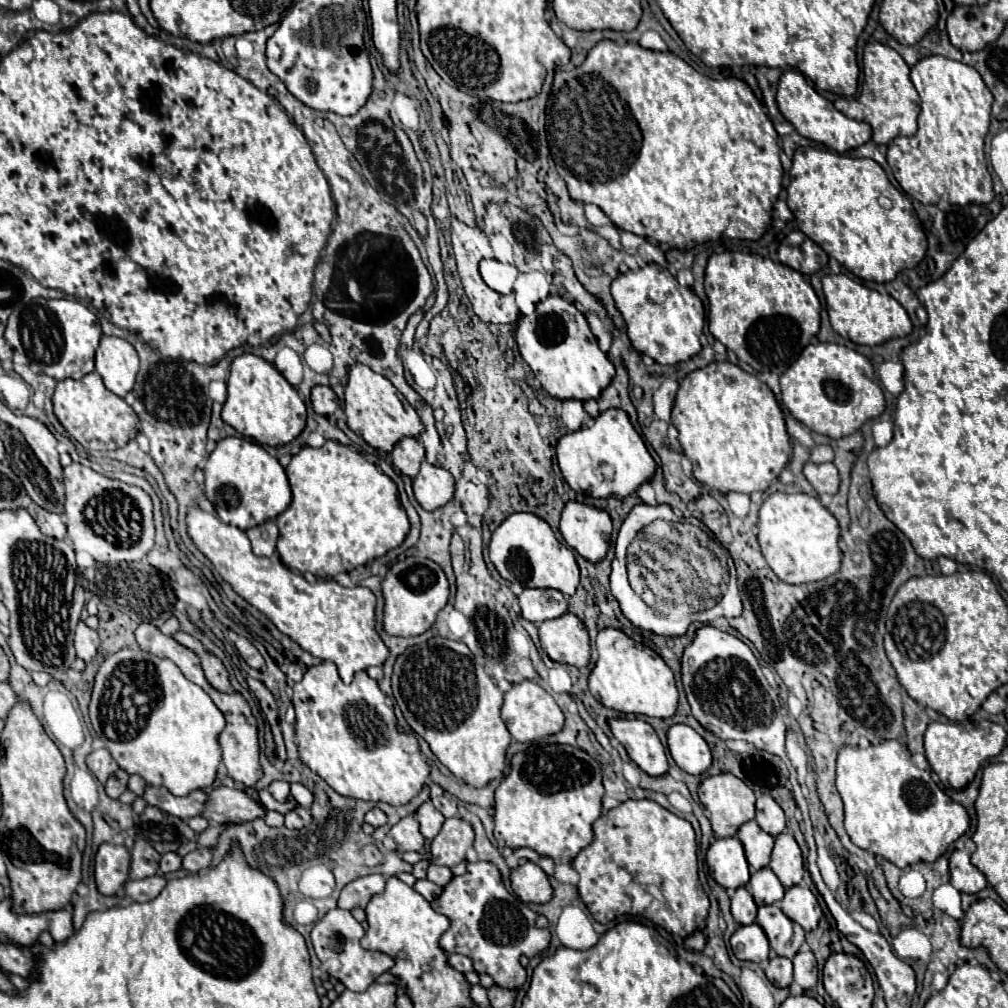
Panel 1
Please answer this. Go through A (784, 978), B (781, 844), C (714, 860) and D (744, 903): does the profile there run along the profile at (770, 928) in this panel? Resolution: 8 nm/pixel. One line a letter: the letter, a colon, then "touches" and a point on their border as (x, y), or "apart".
A: touches (781, 956)
B: apart
C: apart
D: touches (756, 913)

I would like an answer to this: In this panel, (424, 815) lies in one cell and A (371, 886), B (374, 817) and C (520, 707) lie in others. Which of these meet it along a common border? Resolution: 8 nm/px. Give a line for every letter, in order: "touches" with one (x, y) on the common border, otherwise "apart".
A: apart
B: apart
C: apart

